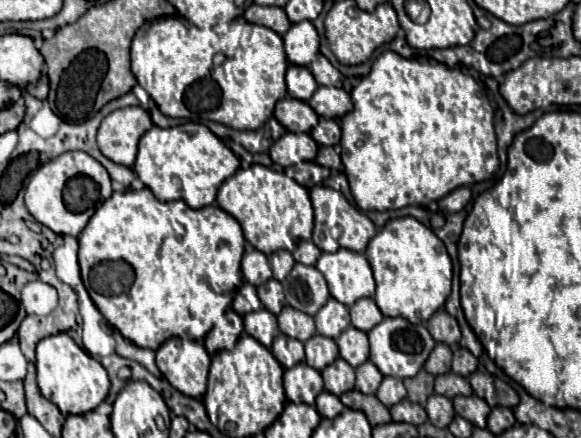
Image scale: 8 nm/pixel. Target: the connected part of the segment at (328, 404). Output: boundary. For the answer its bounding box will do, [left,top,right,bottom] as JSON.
[316,391,344,419]

